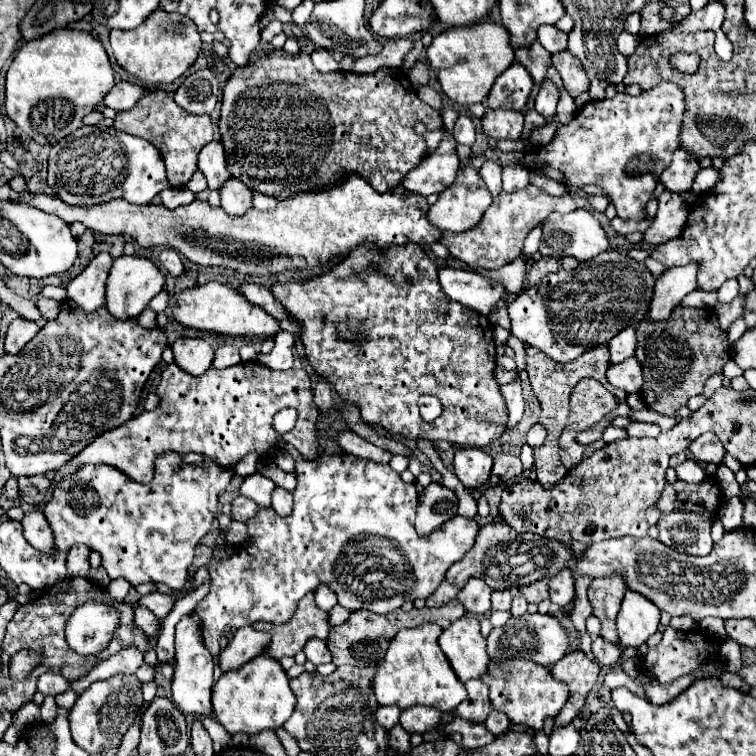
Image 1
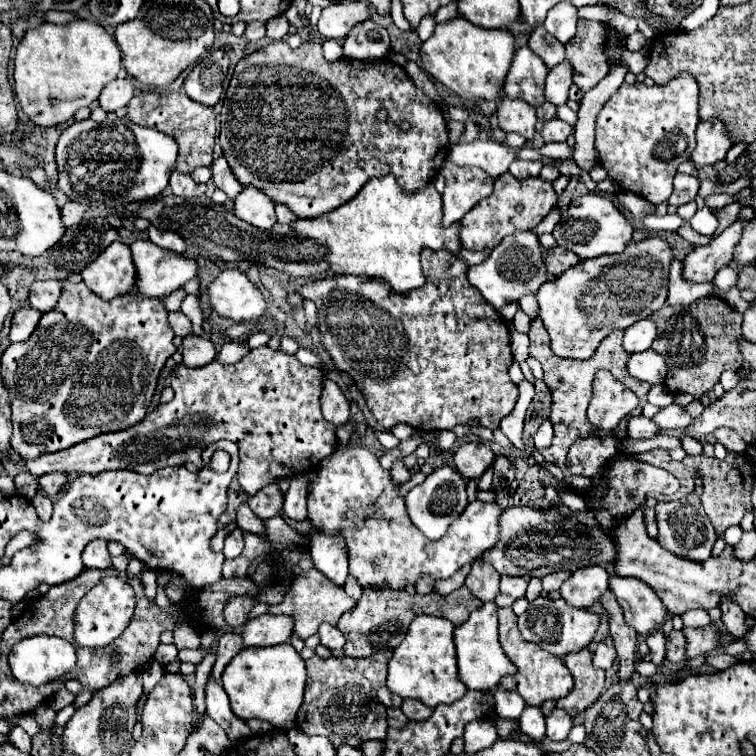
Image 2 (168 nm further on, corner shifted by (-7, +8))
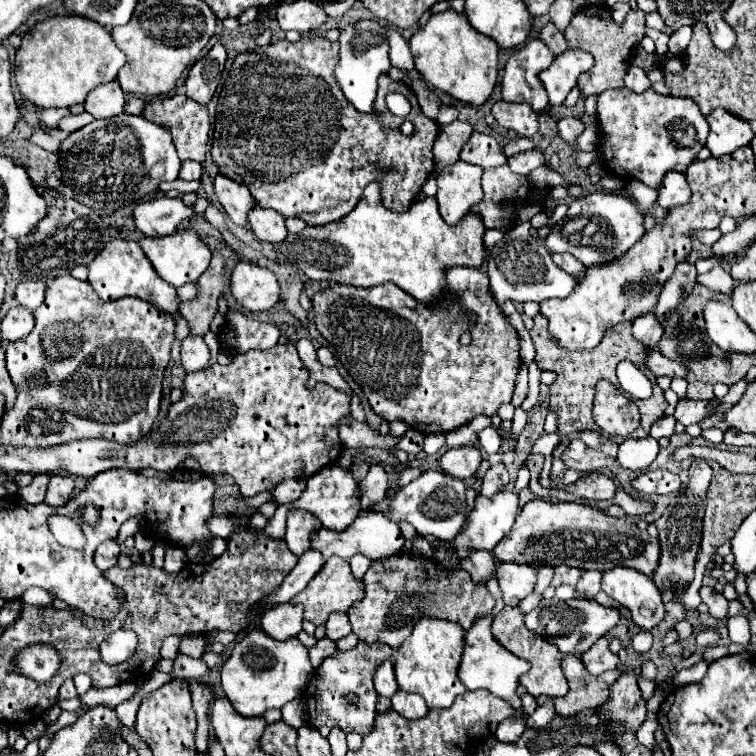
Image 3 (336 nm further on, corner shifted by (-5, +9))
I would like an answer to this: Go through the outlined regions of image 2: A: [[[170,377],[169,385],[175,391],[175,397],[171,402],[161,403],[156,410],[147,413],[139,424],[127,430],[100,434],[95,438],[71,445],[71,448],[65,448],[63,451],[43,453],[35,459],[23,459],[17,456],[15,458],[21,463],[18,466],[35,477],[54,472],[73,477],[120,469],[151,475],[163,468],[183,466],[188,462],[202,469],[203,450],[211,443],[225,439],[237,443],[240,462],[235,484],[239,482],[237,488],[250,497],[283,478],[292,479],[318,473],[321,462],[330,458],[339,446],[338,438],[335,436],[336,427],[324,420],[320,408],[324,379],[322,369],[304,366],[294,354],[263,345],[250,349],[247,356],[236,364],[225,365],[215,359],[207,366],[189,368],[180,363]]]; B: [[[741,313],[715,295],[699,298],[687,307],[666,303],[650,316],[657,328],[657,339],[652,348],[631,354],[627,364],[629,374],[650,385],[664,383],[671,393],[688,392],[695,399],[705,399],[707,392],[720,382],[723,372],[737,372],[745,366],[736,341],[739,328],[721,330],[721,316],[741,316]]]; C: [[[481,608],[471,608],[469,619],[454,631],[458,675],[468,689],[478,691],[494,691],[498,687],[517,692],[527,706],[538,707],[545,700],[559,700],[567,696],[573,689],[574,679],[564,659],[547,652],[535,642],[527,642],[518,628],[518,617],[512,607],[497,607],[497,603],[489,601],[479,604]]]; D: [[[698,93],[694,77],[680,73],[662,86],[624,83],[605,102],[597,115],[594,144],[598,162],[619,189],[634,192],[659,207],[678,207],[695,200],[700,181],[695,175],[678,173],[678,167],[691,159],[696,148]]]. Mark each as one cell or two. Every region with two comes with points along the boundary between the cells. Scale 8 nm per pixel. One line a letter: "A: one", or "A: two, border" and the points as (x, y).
A: one
B: two, border (652, 346), (666, 361), (667, 372), (663, 378), (664, 382)
C: two, border (498, 607), (498, 642), (516, 669), (513, 674), (501, 679), (500, 686)
D: two, border (677, 172), (673, 177), (672, 191), (665, 200), (665, 204)

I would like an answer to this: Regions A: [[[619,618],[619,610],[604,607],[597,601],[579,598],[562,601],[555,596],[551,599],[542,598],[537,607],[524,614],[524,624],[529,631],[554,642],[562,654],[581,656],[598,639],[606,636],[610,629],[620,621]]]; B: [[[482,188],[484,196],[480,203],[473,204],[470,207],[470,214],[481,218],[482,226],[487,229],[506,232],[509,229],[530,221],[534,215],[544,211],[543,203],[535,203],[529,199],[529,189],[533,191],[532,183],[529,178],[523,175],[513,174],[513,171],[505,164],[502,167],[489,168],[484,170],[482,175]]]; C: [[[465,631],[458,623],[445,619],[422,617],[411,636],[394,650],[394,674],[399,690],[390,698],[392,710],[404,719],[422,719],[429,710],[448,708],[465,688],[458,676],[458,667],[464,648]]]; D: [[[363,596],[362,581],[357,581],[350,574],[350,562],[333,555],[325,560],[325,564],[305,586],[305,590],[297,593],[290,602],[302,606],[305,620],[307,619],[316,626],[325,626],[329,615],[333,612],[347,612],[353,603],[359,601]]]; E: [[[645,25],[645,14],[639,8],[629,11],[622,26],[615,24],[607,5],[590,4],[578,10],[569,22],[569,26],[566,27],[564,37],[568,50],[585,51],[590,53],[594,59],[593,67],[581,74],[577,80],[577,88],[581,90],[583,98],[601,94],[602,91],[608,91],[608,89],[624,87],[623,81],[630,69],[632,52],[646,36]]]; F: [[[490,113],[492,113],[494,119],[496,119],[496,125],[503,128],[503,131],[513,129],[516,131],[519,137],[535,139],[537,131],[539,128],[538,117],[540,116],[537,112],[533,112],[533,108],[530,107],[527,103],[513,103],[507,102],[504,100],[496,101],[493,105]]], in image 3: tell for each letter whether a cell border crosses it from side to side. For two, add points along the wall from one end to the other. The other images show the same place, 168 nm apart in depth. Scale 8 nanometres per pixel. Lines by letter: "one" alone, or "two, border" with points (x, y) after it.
A: one
B: one
C: two, border (399, 690), (417, 693), (429, 709)
D: one
E: one
F: one

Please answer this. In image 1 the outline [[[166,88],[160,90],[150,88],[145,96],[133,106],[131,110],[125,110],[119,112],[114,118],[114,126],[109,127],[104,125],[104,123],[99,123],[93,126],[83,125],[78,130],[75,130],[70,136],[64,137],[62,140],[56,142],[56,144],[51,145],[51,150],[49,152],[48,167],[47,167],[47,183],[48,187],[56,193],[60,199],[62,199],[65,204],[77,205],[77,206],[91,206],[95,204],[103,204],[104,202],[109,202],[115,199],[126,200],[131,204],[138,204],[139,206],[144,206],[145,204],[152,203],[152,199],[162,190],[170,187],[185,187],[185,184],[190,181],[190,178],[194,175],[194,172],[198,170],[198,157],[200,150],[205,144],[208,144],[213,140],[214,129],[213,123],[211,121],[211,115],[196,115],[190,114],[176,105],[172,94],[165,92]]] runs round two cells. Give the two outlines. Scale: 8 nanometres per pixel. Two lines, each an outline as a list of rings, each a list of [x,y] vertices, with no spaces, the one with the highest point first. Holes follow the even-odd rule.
[[[164,87],[160,90],[150,88],[131,110],[117,114],[114,118],[113,128],[148,140],[160,152],[171,187],[185,187],[194,172],[198,170],[200,150],[213,140],[213,123],[211,115],[190,114],[177,106],[172,94],[170,92],[166,94],[165,90]]]
[[[99,123],[93,126],[83,125],[75,130],[70,136],[51,145],[47,167],[48,187],[56,193],[65,204],[77,206],[91,206],[103,204],[115,199],[126,200],[131,204],[144,206],[152,203],[152,199],[162,190],[170,188],[167,179],[164,161],[161,160],[160,152],[148,140],[131,136],[126,132]]]

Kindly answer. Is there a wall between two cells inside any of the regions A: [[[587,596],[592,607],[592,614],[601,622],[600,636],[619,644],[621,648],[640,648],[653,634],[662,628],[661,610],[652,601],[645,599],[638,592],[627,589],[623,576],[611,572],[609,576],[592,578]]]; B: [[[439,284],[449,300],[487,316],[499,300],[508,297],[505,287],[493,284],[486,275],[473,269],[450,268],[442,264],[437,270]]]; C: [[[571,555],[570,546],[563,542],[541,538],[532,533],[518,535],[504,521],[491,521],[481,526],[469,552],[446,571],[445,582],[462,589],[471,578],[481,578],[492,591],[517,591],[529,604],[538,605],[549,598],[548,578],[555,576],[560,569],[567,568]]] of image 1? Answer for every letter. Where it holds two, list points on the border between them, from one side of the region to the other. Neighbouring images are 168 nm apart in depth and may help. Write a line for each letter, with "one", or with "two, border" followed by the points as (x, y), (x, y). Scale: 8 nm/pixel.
A: two, border (627, 589), (614, 620), (619, 643)
B: one
C: two, border (547, 578), (545, 576), (542, 579), (532, 581), (523, 585), (517, 591)

